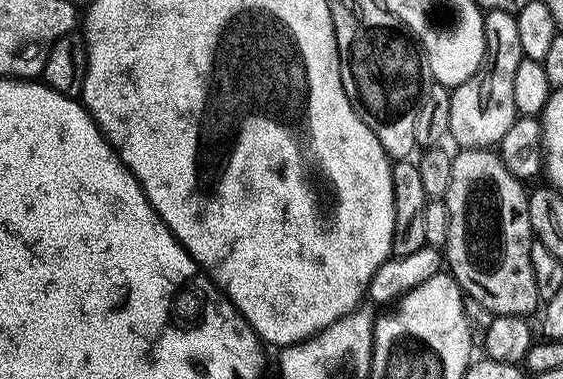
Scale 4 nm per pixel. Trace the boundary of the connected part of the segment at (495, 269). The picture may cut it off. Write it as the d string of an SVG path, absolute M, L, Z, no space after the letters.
M479 148L479 162L489 164L491 178L497 182L499 198L501 198L501 216L503 216L503 232L501 242L495 246L495 252L481 260L475 254L461 254L461 244L447 242L445 245L445 266L456 286L464 295L477 300L482 309L496 315L527 316L539 302L540 283L536 282L531 268L531 243L533 235L527 212L528 191L523 190L524 183L515 178L504 166L502 158L489 148Z

